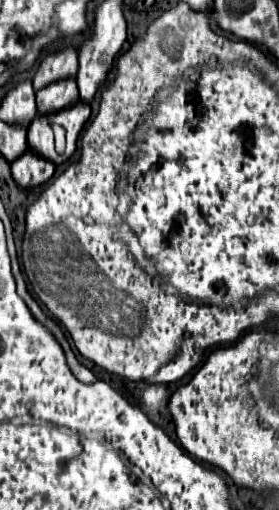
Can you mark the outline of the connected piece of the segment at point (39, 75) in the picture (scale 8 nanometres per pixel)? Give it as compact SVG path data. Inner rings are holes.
M66 46L56 54L46 54L40 60L40 66L34 74L34 90L40 90L48 86L48 82L56 82L60 78L76 76L78 70L78 58L74 46Z

